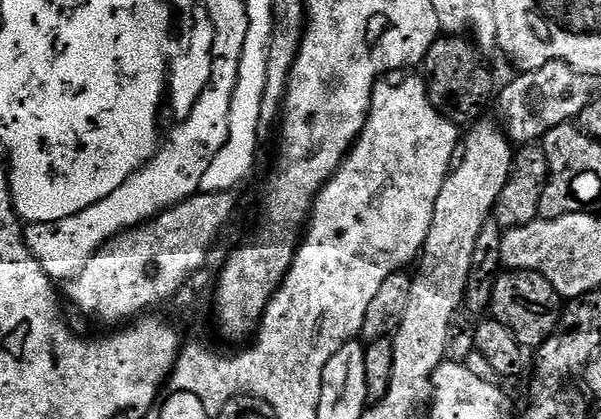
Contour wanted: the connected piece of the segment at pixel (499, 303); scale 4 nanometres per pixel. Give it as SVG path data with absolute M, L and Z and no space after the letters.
M507 270L494 281L489 310L516 337L523 349L537 349L558 327L564 310L563 296L535 271Z

